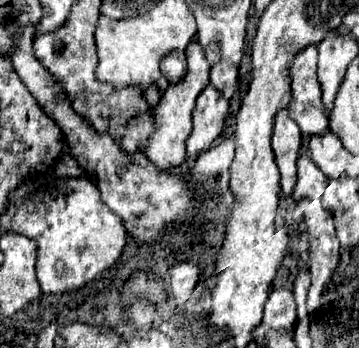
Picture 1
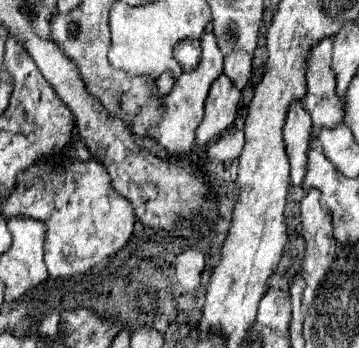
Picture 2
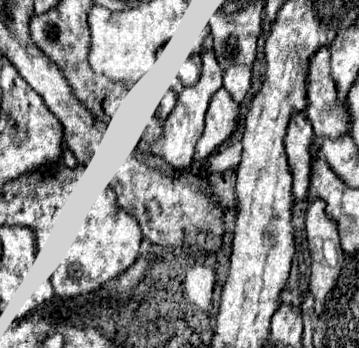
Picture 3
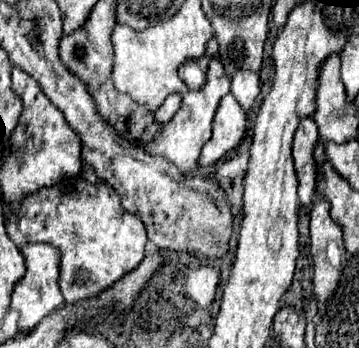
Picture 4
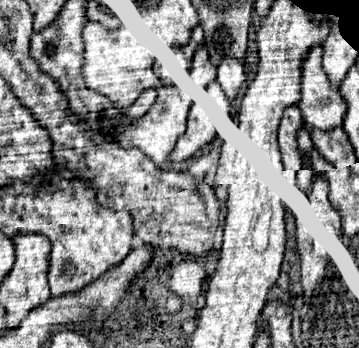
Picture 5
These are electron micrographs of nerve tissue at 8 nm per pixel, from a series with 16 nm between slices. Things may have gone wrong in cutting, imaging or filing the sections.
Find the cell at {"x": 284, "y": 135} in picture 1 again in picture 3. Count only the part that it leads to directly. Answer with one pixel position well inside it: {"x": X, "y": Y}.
{"x": 300, "y": 133}

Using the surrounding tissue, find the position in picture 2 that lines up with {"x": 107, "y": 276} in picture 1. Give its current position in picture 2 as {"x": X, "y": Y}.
{"x": 113, "y": 261}

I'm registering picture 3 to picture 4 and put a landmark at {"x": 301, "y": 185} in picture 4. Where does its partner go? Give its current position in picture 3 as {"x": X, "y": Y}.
{"x": 295, "y": 181}

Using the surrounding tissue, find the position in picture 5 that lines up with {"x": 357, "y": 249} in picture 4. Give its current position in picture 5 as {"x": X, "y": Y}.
{"x": 356, "y": 234}

